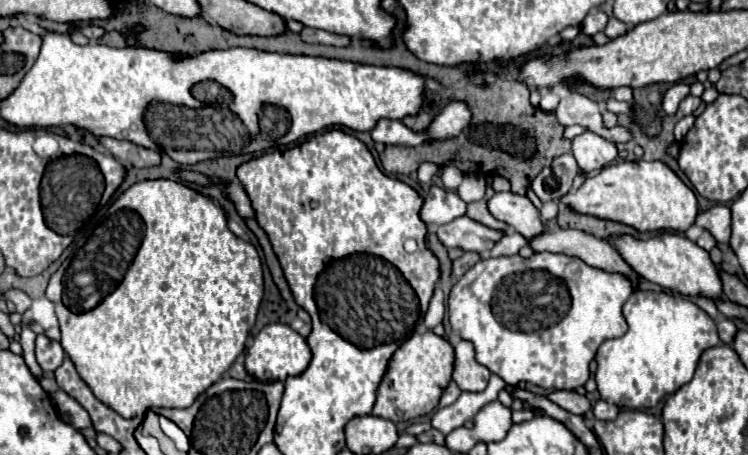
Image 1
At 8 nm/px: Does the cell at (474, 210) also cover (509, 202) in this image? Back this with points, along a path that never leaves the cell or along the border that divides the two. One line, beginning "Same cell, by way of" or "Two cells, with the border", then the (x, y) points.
Two cells, with the border (494, 193), (494, 196), (488, 201), (488, 209), (498, 221), (509, 225), (513, 232)

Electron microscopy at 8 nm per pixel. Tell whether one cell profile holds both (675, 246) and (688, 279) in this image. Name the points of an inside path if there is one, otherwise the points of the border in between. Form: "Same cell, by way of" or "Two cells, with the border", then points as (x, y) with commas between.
Same cell, by way of (675, 261)

